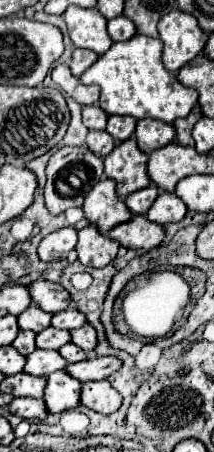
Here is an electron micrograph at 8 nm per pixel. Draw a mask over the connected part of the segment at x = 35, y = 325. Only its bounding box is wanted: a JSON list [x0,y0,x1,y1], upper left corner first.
[17,305,53,333]

